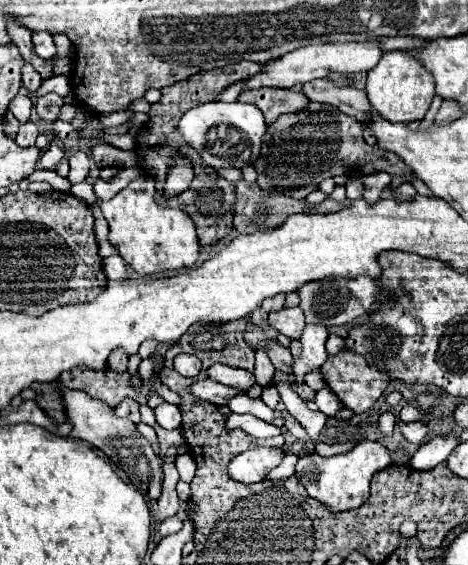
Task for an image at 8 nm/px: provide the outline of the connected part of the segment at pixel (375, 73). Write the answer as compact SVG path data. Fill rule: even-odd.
M393 50L383 54L379 64L369 70L365 92L369 104L375 108L377 114L381 114L381 118L389 118L393 124L415 122L425 118L435 96L435 84L433 76L421 66L421 62L417 62L413 56L407 56L403 50Z

